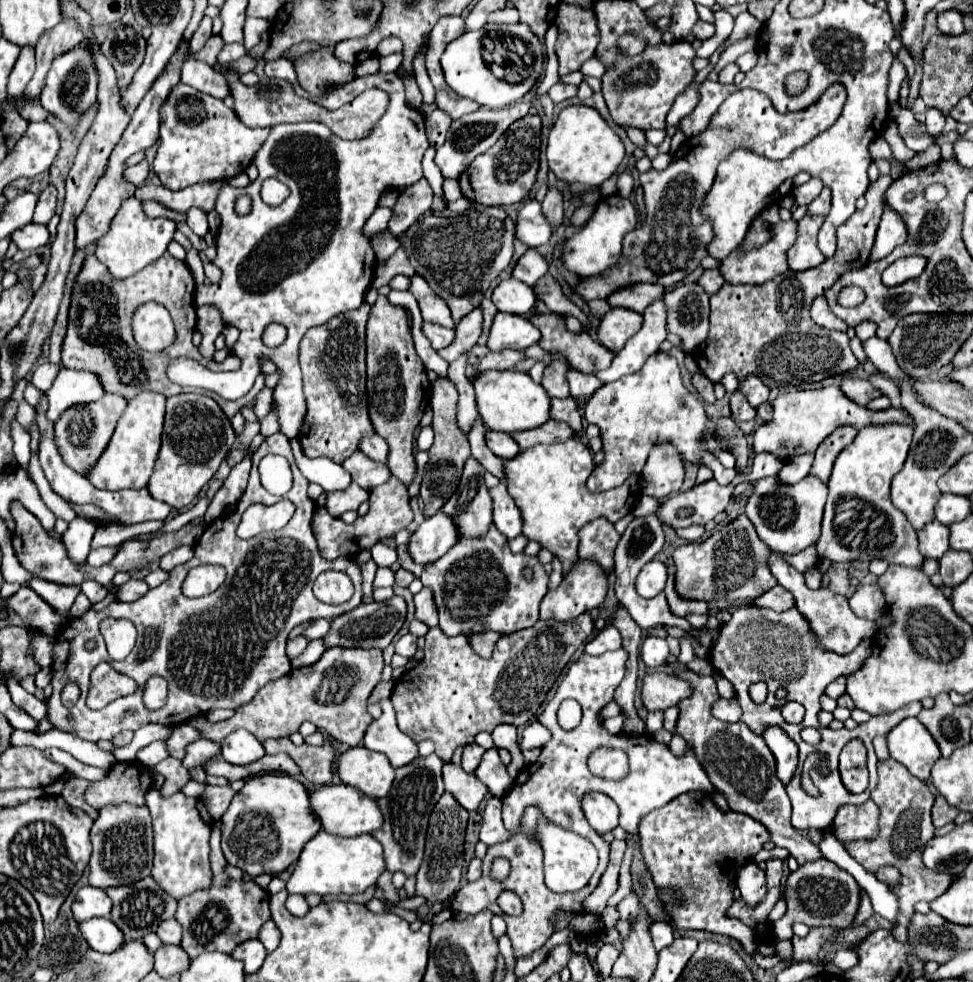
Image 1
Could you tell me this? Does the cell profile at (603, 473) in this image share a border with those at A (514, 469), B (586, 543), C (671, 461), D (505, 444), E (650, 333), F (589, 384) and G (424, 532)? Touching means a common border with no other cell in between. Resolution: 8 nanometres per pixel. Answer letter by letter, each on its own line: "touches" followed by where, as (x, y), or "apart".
A: touches (588, 488)
B: apart
C: touches (657, 443)
D: apart
E: touches (635, 371)
F: touches (597, 389)
G: apart

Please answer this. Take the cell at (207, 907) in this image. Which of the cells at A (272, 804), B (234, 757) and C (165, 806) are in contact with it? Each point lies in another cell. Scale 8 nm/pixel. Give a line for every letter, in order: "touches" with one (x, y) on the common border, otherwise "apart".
A: touches (221, 843)
B: apart
C: touches (210, 866)

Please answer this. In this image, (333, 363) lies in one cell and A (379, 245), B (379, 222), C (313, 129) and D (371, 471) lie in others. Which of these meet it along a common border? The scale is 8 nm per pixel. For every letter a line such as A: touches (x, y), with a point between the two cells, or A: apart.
A: apart
B: apart
C: touches (299, 361)
D: touches (350, 455)

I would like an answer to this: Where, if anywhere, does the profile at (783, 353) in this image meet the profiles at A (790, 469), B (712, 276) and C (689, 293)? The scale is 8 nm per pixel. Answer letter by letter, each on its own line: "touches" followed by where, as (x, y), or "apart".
A: apart
B: touches (718, 289)
C: touches (709, 325)

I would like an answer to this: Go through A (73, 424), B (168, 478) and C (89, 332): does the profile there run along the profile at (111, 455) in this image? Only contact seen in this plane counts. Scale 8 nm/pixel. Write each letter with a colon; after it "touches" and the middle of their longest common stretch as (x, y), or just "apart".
A: touches (109, 439)
B: touches (160, 442)
C: touches (150, 391)

